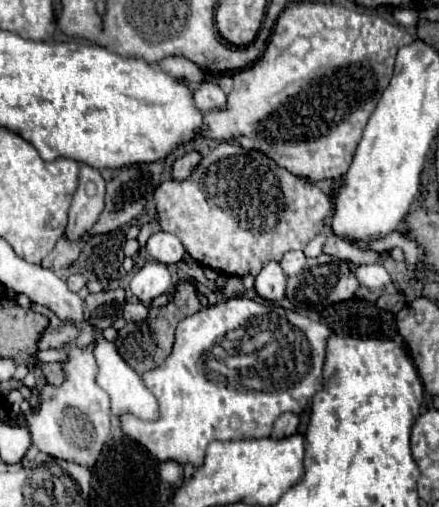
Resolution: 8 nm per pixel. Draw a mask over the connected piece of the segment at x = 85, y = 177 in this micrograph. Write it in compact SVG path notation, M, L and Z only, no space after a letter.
M81 164L79 188L73 196L73 204L69 210L69 224L65 230L65 238L75 242L81 240L91 228L99 222L99 216L105 206L105 180L99 170Z

